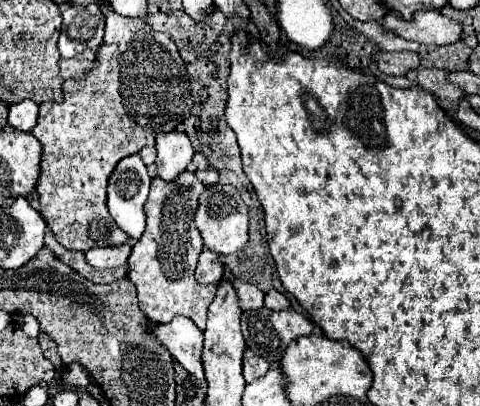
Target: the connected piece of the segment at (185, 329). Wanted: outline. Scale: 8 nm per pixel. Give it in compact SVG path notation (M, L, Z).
M176 317L168 325L154 325L152 327L156 337L162 345L168 347L168 351L174 355L174 359L190 371L196 379L204 379L204 367L202 367L202 341L204 333L198 331L192 319L188 317Z

